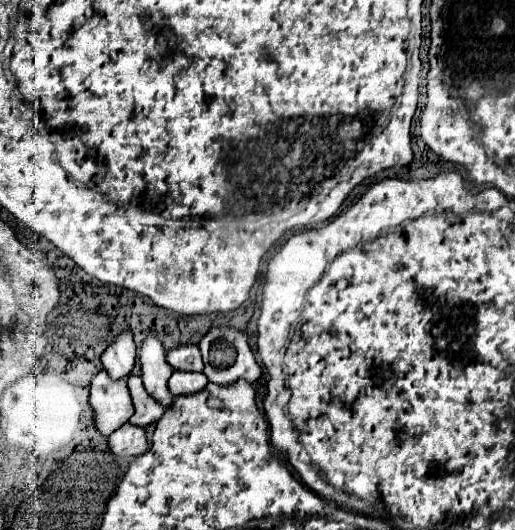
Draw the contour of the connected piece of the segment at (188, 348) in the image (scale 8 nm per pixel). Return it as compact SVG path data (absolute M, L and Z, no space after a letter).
M181 344L181 346L167 350L167 360L173 368L193 370L193 372L203 370L203 358L201 358L197 344Z

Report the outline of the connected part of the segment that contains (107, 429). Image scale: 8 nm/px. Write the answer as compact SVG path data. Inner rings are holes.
M101 370L91 380L89 402L95 410L95 426L103 436L109 436L117 426L127 422L135 412L127 388L127 378L111 380L107 370Z

